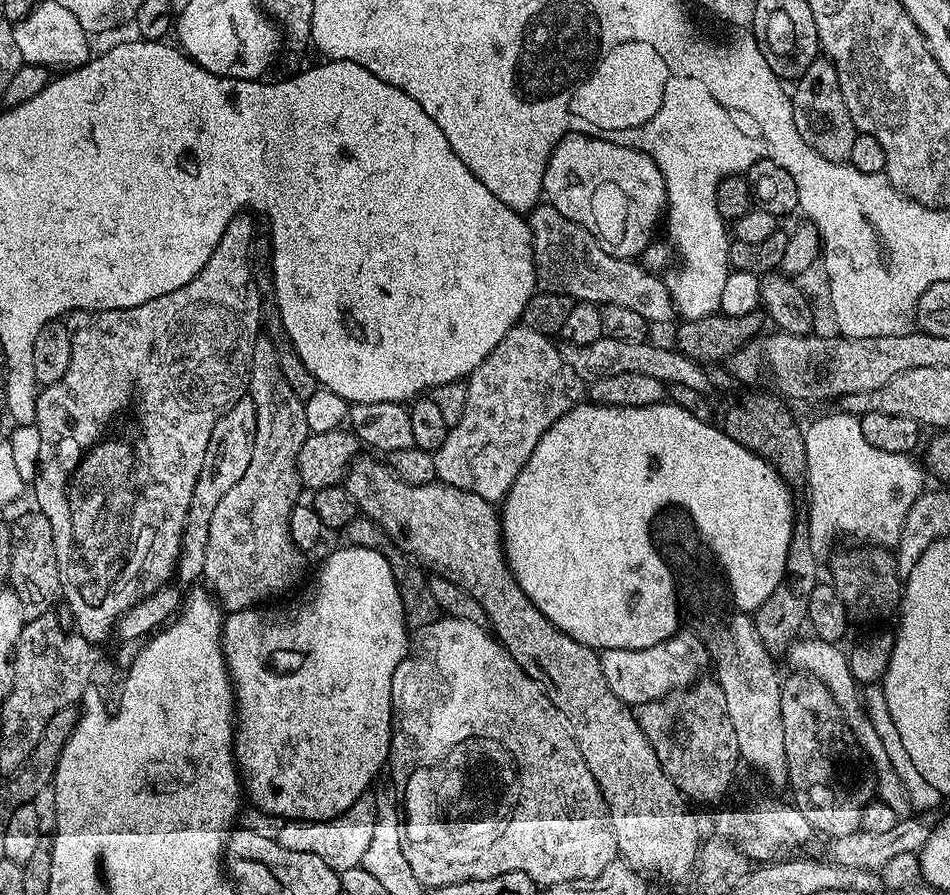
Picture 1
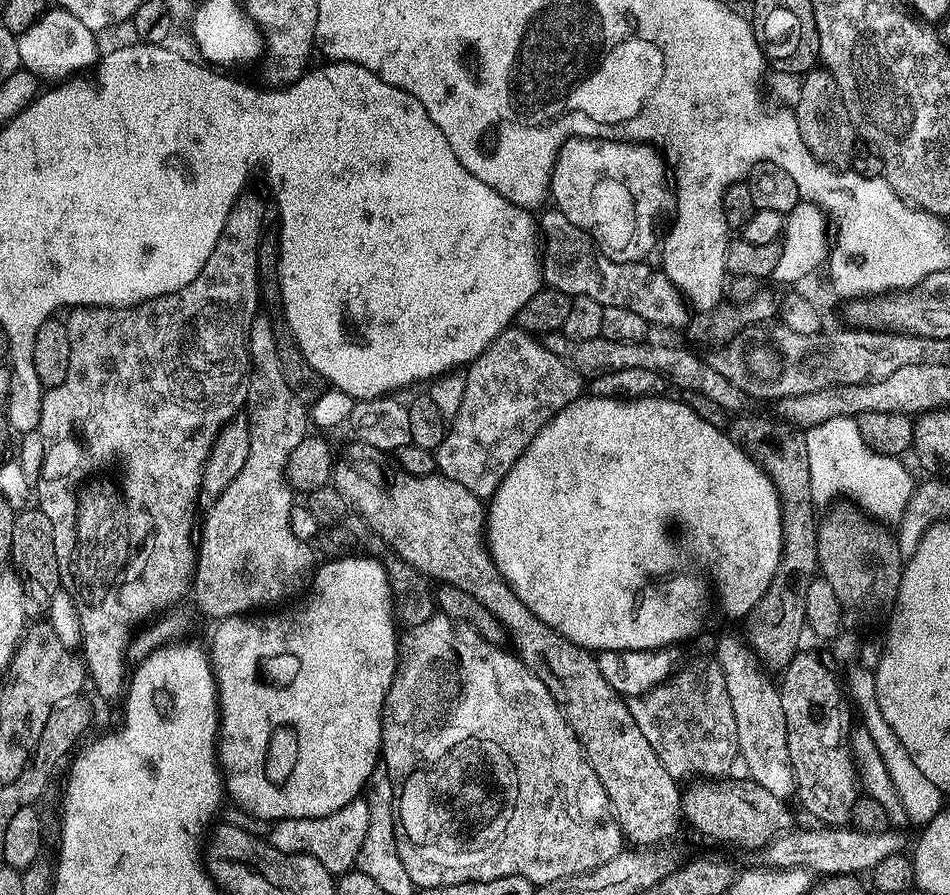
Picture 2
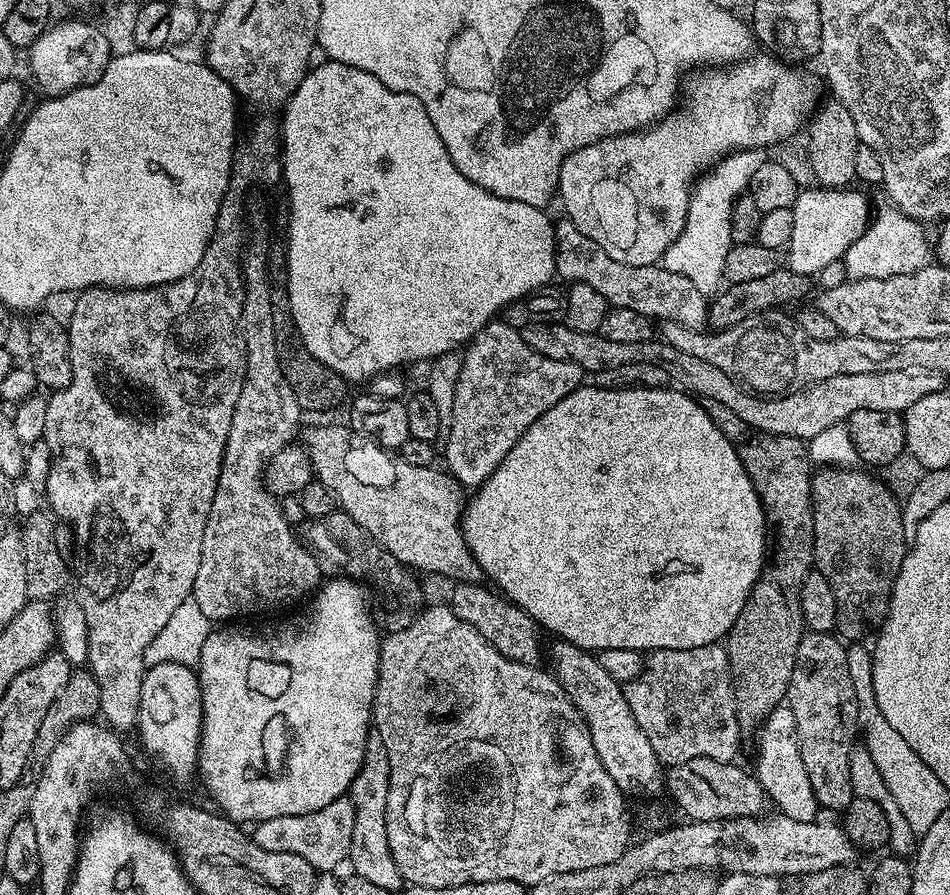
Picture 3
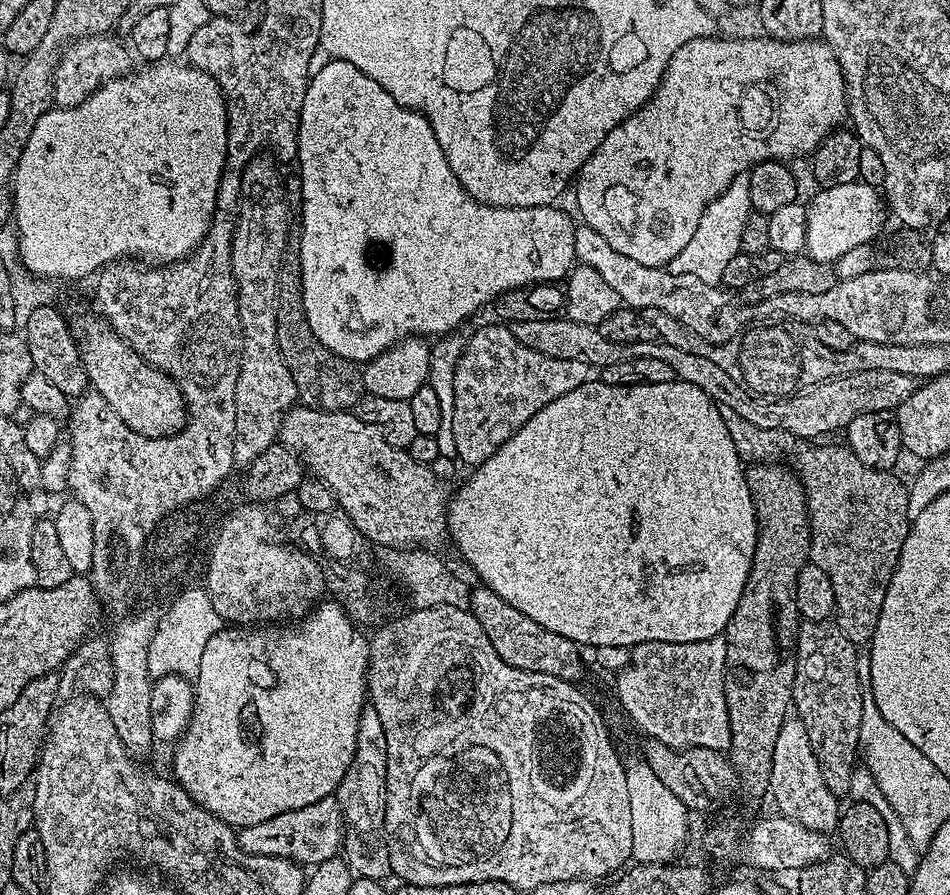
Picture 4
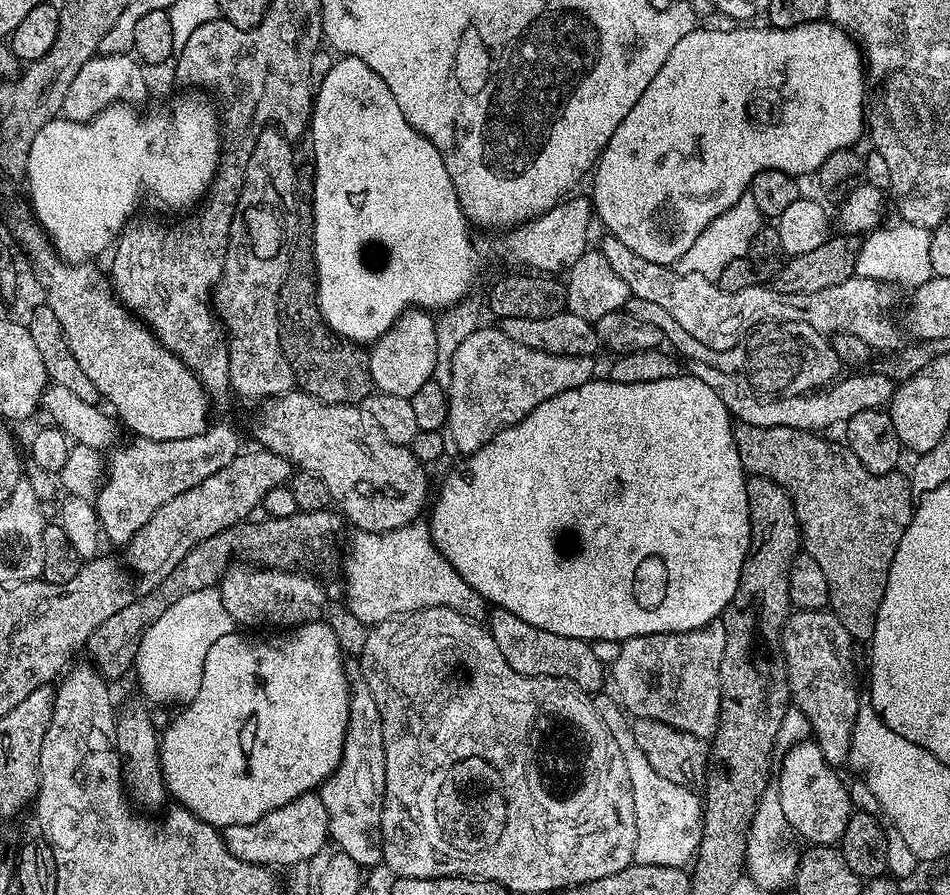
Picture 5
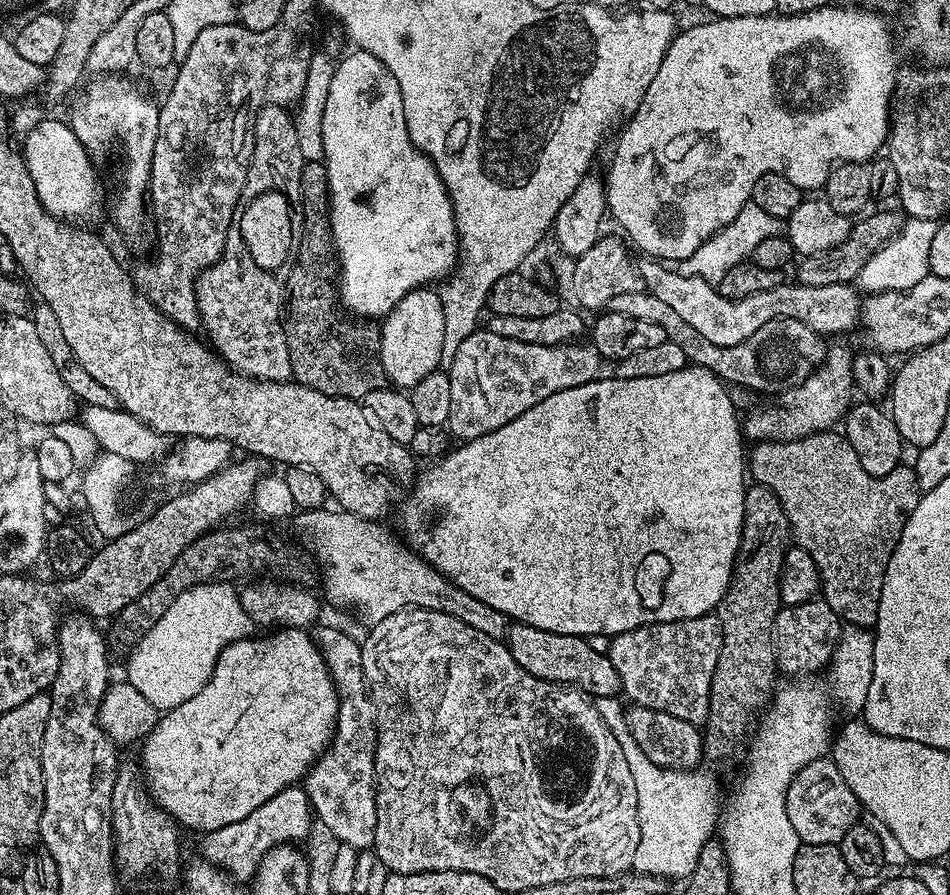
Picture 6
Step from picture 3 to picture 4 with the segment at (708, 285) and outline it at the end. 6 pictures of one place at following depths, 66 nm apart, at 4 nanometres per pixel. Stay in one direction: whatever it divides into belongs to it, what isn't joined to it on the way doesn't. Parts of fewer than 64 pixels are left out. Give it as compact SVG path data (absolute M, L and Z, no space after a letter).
M747 175L739 176L734 178L734 182L718 199L710 202L710 206L706 206L702 220L694 230L694 236L666 265L668 271L674 274L694 274L694 278L702 278L702 282L719 285L730 258L734 258L741 252L742 230L746 230L746 222L751 215L753 211L748 178Z

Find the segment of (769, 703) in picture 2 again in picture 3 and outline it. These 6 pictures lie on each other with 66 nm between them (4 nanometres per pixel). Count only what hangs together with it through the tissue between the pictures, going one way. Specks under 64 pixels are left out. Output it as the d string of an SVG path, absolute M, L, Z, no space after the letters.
M787 706L775 708L758 729L756 740L756 781L764 788L764 795L777 804L779 815L789 816L798 822L817 819L816 795L810 786L810 774L806 774L806 762L802 762L802 750L794 726L794 714Z

